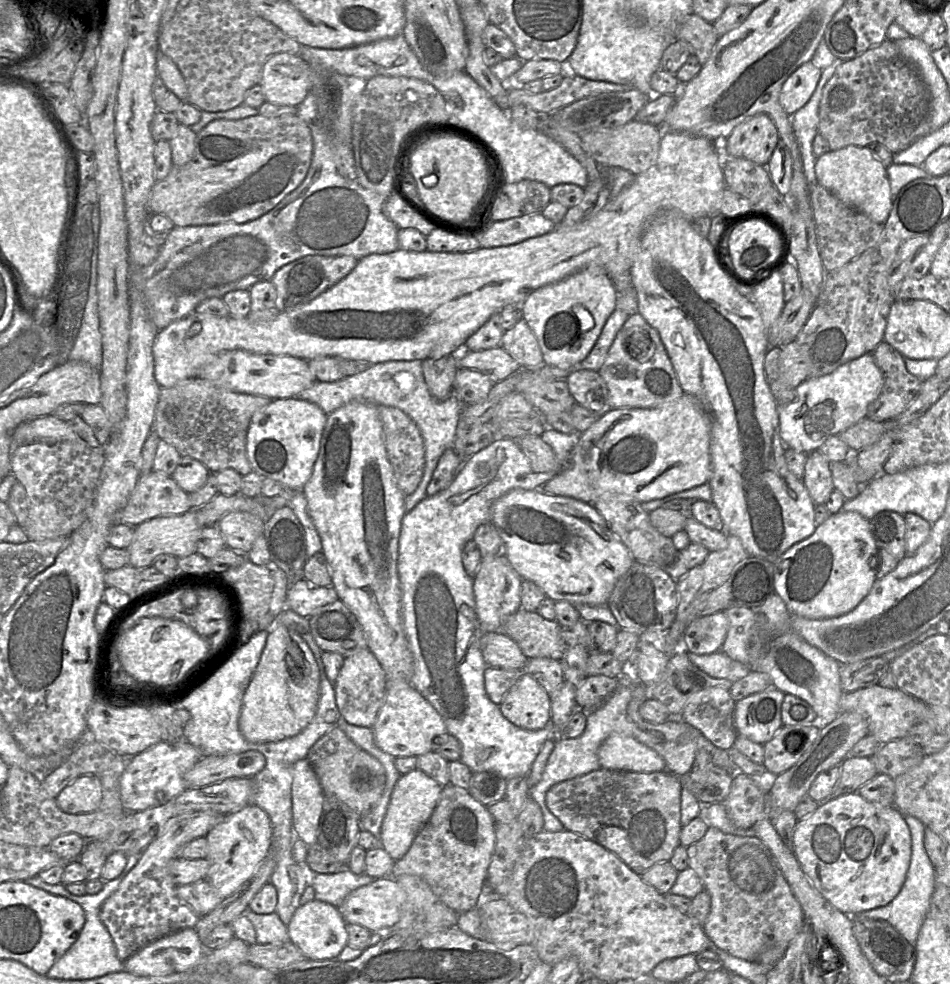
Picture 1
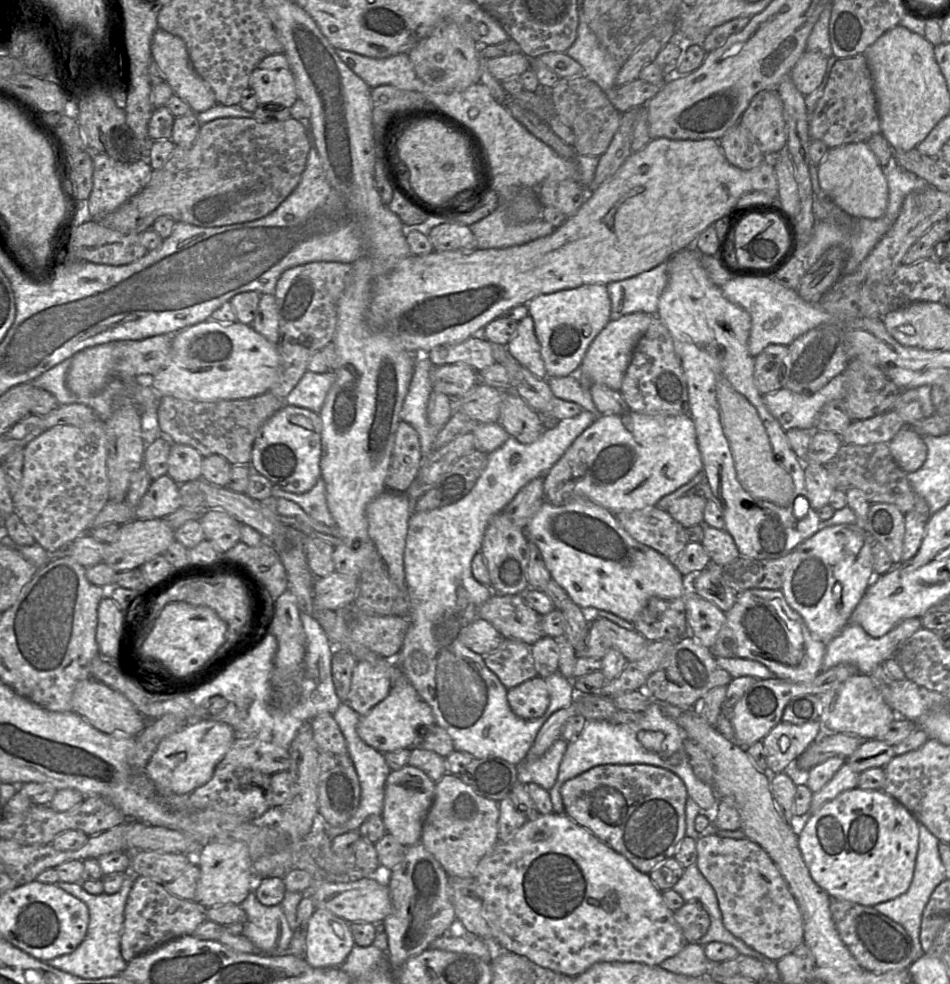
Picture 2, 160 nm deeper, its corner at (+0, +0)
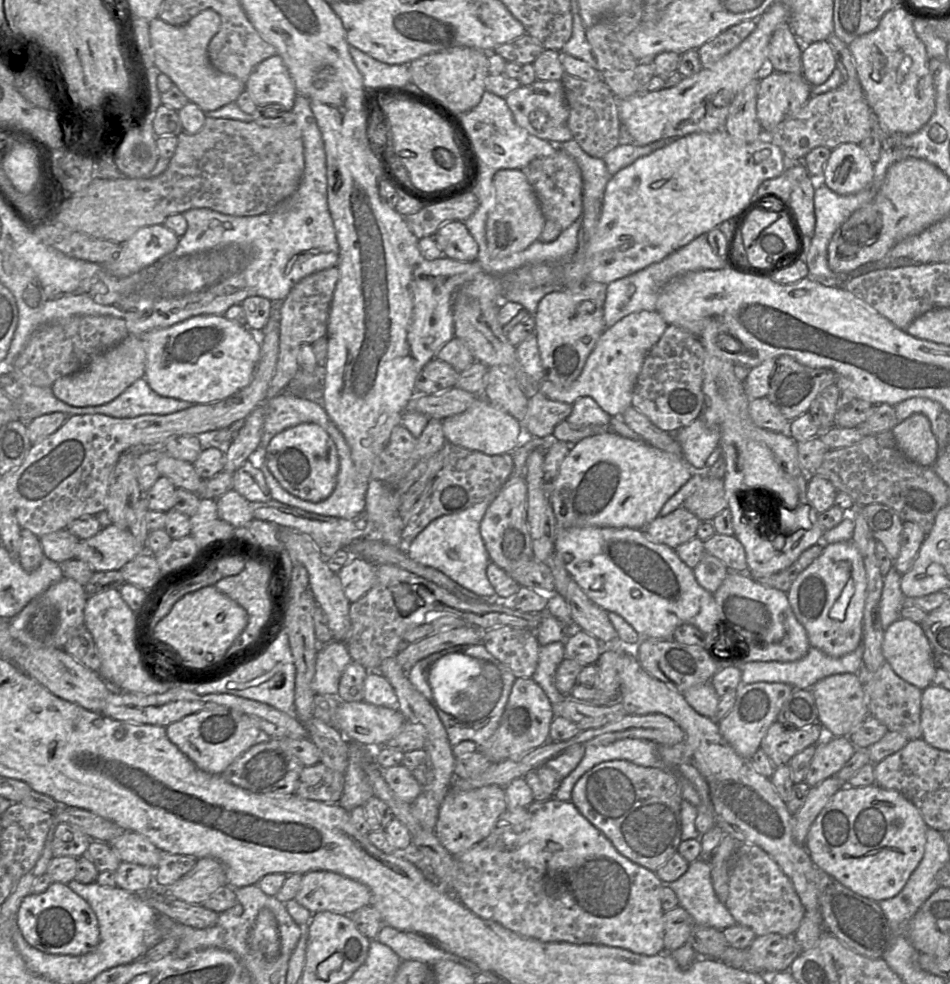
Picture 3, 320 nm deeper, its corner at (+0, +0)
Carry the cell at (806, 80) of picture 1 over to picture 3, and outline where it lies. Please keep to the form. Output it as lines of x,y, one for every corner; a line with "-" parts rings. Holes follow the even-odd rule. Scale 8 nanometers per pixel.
826,40
805,45
801,52
802,74
811,86
824,83
836,67
833,50

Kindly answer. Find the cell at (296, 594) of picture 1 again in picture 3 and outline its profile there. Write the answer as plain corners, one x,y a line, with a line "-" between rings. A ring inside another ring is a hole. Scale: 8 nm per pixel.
352,557
337,572
345,596
354,603
364,596
376,582
376,565
362,557

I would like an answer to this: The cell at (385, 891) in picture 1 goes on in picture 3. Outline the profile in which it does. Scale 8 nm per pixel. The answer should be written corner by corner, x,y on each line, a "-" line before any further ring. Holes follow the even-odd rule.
331,871
304,874
294,899
313,914
333,912
351,915
360,908
372,906
368,886

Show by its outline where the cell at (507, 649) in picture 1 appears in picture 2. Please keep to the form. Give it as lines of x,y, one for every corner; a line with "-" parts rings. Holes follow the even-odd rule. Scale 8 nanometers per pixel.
477,617
460,632
461,642
482,656
496,650
504,637
488,621

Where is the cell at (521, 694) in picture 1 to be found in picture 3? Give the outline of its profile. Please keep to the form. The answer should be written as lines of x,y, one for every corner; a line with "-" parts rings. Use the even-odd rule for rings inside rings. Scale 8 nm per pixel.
516,678
497,730
478,751
492,763
517,759
549,741
554,718
552,704
543,689
532,678

